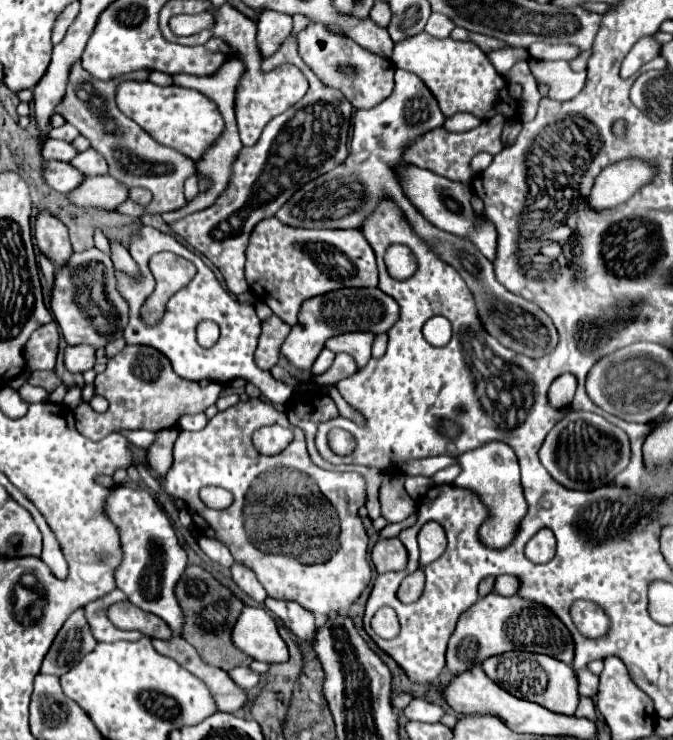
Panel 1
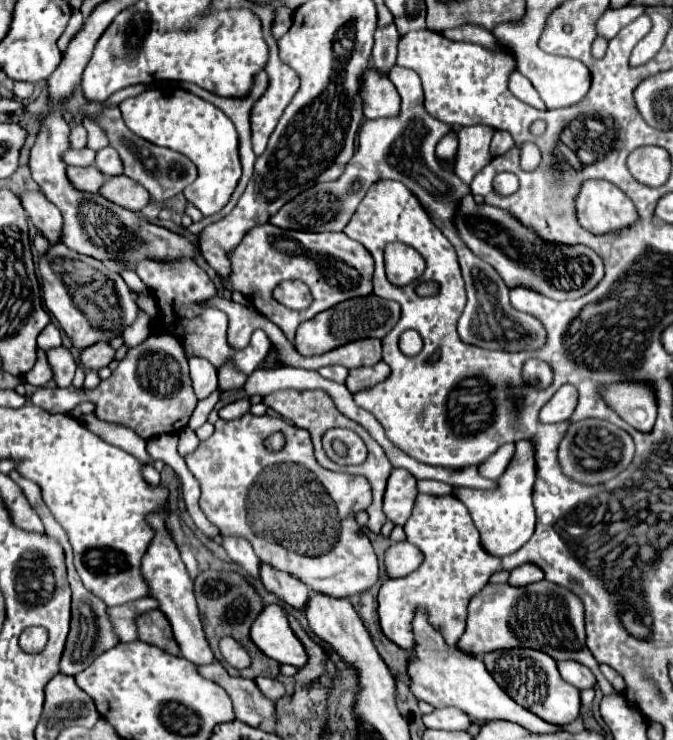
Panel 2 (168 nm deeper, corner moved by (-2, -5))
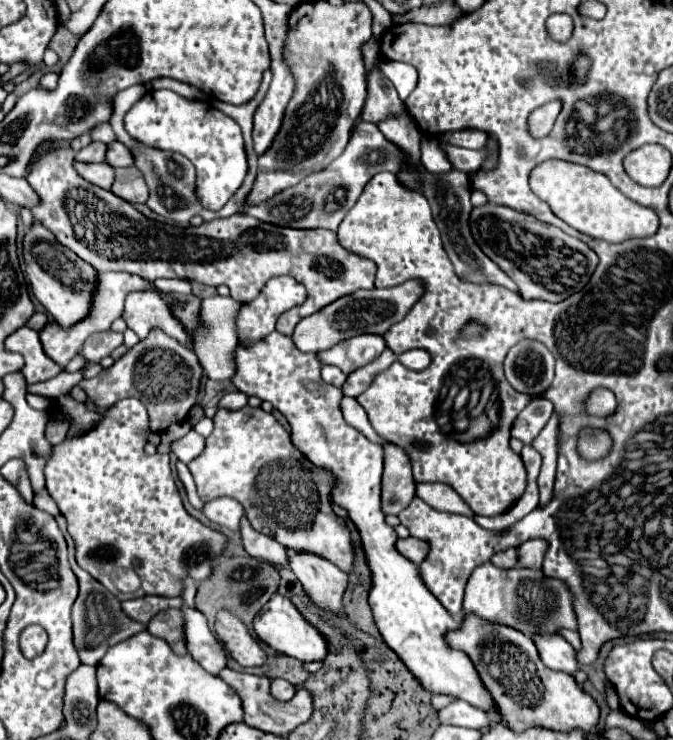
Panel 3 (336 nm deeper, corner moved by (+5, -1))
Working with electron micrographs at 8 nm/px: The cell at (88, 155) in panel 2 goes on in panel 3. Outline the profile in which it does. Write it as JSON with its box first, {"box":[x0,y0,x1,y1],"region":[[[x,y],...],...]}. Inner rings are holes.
{"box":[77,141,107,163],"region":[[[93,141],[91,145],[87,145],[81,151],[77,151],[77,161],[103,163],[105,161],[105,153],[107,153],[107,145],[99,143],[99,141]]]}

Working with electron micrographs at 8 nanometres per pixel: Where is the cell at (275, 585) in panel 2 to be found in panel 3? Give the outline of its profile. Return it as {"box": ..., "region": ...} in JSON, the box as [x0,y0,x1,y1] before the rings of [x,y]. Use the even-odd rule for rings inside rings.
{"box":[239,515,287,565],"region":[[[245,515],[241,517],[239,531],[241,531],[241,539],[243,539],[243,545],[245,545],[245,551],[251,557],[265,559],[265,561],[275,563],[275,565],[285,565],[287,563],[287,549],[281,543],[277,543],[273,537],[265,535],[261,531],[253,531],[253,527],[247,521]]]}

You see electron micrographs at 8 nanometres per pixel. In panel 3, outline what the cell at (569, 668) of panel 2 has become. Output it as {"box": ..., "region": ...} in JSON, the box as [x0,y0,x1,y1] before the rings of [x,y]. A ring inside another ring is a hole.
{"box":[533,633,577,673],"region":[[[535,633],[533,643],[539,651],[541,661],[555,669],[555,671],[565,671],[565,673],[575,673],[577,671],[577,661],[575,661],[575,649],[561,637],[553,633]]]}

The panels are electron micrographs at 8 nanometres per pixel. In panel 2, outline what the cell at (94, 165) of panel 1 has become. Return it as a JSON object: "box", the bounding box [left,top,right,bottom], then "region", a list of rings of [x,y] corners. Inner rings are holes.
{"box":[94,147,122,177],"region":[[[104,147],[96,153],[96,159],[94,159],[94,167],[104,173],[106,177],[110,175],[122,175],[122,163],[120,163],[120,157],[116,155],[116,151],[112,147]]]}

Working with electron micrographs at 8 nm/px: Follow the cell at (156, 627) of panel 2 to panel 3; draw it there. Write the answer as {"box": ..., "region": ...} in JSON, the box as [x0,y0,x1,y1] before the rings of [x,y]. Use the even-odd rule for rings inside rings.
{"box":[147,609,187,655],"region":[[[169,609],[163,613],[157,613],[153,621],[149,621],[147,631],[151,635],[157,635],[165,639],[177,655],[187,655],[187,643],[185,643],[185,619],[183,611]]]}

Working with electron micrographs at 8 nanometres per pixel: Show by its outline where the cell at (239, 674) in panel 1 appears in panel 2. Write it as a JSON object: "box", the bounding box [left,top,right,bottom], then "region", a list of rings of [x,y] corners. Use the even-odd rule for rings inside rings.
{"box":[254,677,284,701],"region":[[[256,677],[254,683],[256,683],[258,689],[260,689],[268,699],[272,699],[272,701],[276,701],[276,699],[280,699],[280,697],[284,695],[284,687],[282,687],[282,683],[278,683],[276,679],[270,679],[270,677]]]}

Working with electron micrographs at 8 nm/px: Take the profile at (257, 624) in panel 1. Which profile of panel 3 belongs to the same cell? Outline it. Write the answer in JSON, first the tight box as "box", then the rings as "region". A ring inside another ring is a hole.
{"box":[253,595,329,661],"region":[[[273,595],[273,599],[261,609],[261,613],[253,621],[257,637],[273,647],[279,653],[285,653],[289,657],[295,657],[299,661],[323,661],[329,653],[329,641],[319,633],[317,627],[313,627],[305,617],[299,613],[299,609],[293,605],[293,601],[285,595]]]}

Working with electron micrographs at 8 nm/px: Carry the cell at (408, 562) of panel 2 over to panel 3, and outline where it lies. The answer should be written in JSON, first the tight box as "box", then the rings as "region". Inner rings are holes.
{"box":[397,537,429,563],"region":[[[407,537],[407,539],[397,541],[397,549],[413,563],[423,563],[423,559],[429,553],[429,543],[423,539],[417,539],[417,537]]]}

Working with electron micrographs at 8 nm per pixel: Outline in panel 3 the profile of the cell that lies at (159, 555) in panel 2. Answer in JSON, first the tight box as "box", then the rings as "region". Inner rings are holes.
{"box":[183,607,227,675],"region":[[[183,607],[185,611],[185,639],[189,655],[211,675],[217,675],[223,667],[227,667],[227,651],[215,639],[215,635],[207,627],[207,619],[201,611]]]}

